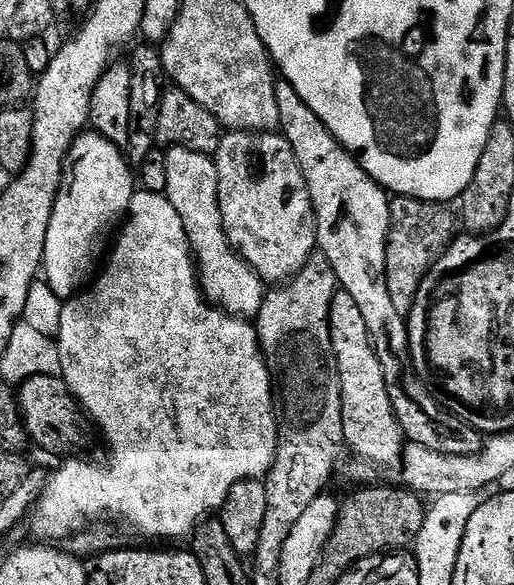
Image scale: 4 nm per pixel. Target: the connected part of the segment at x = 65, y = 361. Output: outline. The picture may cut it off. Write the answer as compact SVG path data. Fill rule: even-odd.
M133 192L127 216L98 276L83 291L64 301L62 323L56 341L57 349L61 353L59 376L63 377L68 385L68 392L75 397L81 410L87 416L89 413L100 424L100 433L108 440L108 449L112 452L112 462L100 466L92 461L68 461L53 477L49 476L45 480L40 500L34 506L36 531L42 537L68 539L89 523L121 521L122 524L137 529L144 537L187 538L201 521L219 514L220 508L226 503L226 495L230 495L230 491L239 481L267 478L276 458L276 446L280 444L272 373L264 362L264 352L260 349L255 324L242 317L232 317L215 305L209 305L208 300L201 294L196 263L188 248L182 219L178 219L178 211L174 211L165 194Z

